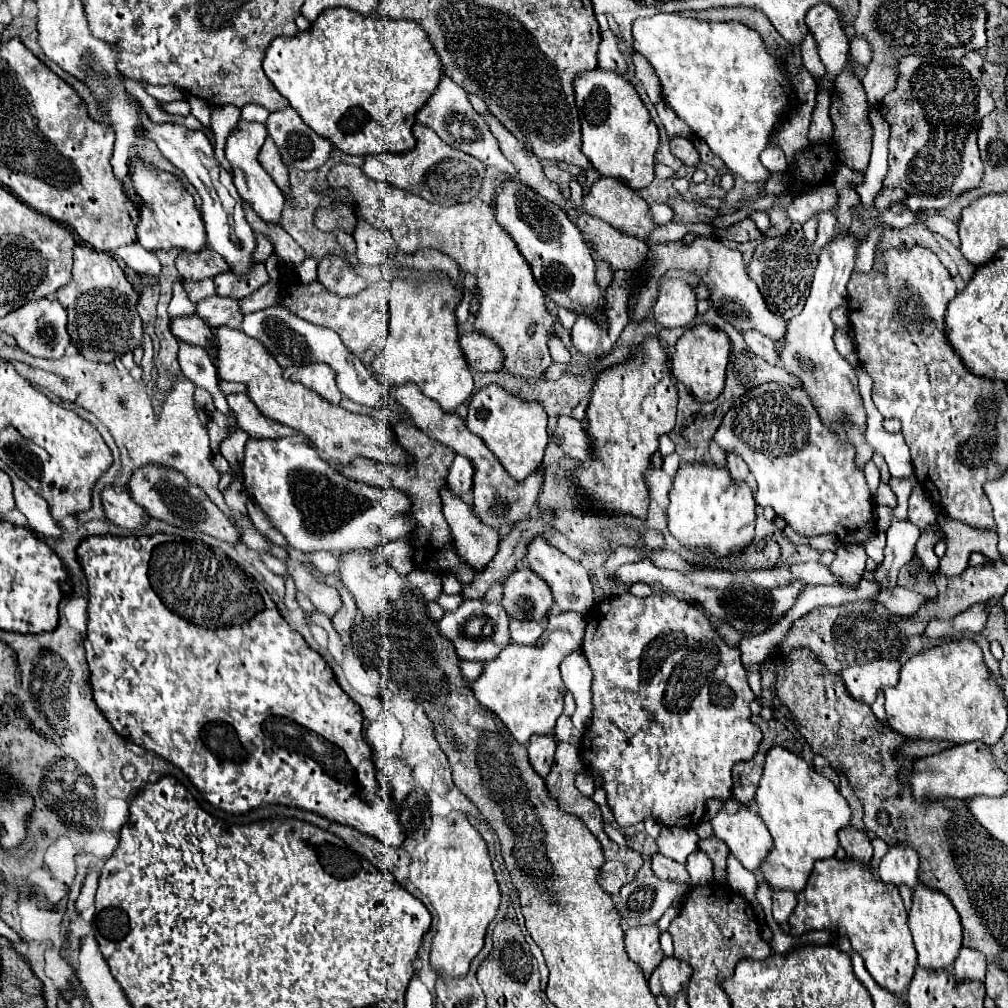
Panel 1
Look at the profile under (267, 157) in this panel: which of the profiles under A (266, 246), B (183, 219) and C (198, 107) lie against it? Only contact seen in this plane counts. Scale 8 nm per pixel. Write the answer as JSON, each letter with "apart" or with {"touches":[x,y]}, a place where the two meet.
{"A":"apart","B":"apart","C":"apart"}

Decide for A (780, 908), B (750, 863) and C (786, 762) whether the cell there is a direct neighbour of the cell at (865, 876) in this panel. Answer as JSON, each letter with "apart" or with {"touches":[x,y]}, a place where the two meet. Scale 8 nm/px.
{"A":{"touches":[793,908]},"B":"apart","C":{"touches":[812,869]}}

